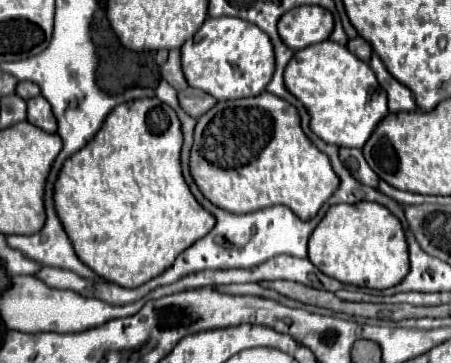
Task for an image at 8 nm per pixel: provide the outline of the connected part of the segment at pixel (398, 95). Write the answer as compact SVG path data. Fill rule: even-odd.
M372 55L372 59L370 59L370 67L374 69L380 85L388 93L388 109L392 113L396 113L396 111L416 111L416 103L414 103L412 91L406 85L402 85L400 81L396 81L376 55Z

